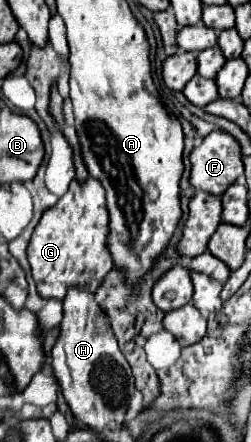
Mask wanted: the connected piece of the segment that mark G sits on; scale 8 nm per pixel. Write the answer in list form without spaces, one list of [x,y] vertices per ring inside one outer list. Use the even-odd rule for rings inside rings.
[[[87,178],[83,184],[73,180],[69,192],[59,198],[55,206],[43,212],[27,246],[27,256],[39,296],[63,302],[69,288],[95,294],[105,276],[115,266],[107,250],[107,232],[109,212],[105,206],[103,186],[95,178]]]

